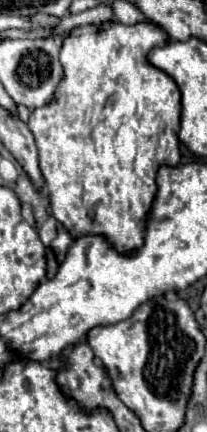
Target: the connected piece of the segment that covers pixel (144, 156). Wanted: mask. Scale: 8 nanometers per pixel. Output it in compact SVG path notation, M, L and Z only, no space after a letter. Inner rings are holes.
M117 20L71 28L63 40L63 78L57 94L53 102L31 112L29 130L39 150L39 168L49 192L51 214L73 238L81 234L103 234L119 252L143 244L145 214L157 192L157 168L161 164L177 166L181 158L177 138L181 92L169 74L147 62L151 48L169 42L169 34L157 24L137 22L127 26Z

